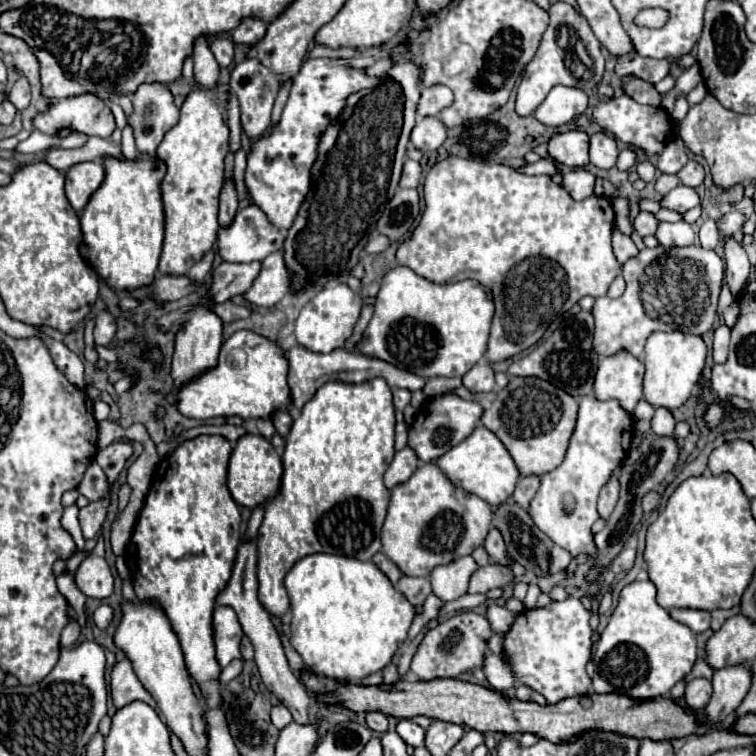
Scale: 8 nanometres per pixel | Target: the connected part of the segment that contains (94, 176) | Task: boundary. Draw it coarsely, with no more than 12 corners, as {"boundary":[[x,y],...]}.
{"boundary":[[100,161],[66,171],[66,197],[76,213],[104,179]]}

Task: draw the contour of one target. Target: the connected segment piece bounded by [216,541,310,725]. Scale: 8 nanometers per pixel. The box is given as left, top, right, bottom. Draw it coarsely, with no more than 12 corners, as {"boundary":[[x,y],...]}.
{"boundary":[[256,543],[238,549],[216,605],[230,605],[272,695],[308,725],[310,697],[258,601]]}

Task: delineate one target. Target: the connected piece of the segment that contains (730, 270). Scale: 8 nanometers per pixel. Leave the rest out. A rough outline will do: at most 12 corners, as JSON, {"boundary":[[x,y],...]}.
{"boundary":[[730,237],[724,247],[726,279],[734,299],[750,275],[742,243]]}

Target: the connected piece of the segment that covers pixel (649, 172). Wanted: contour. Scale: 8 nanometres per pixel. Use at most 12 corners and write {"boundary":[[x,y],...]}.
{"boundary":[[650,161],[638,163],[636,173],[644,183],[656,177],[656,167]]}

